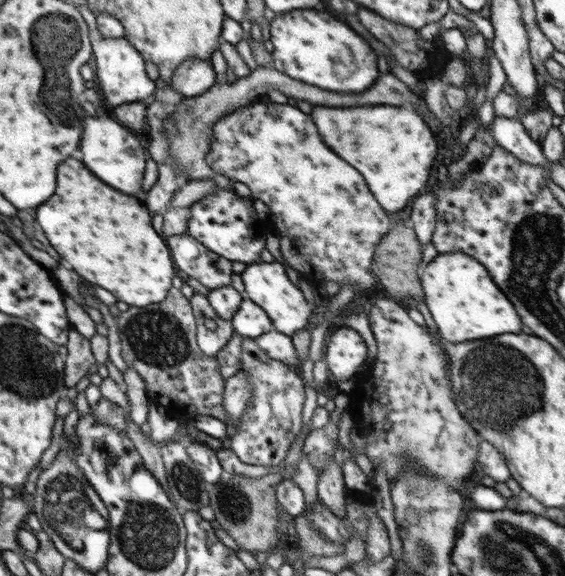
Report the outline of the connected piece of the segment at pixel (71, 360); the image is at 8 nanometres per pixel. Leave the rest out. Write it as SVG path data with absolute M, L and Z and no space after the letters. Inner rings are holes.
M71 330L68 336L68 354L65 358L65 377L64 388L69 389L86 376L91 366L96 364L94 355L92 355L90 339L86 339L82 334Z

